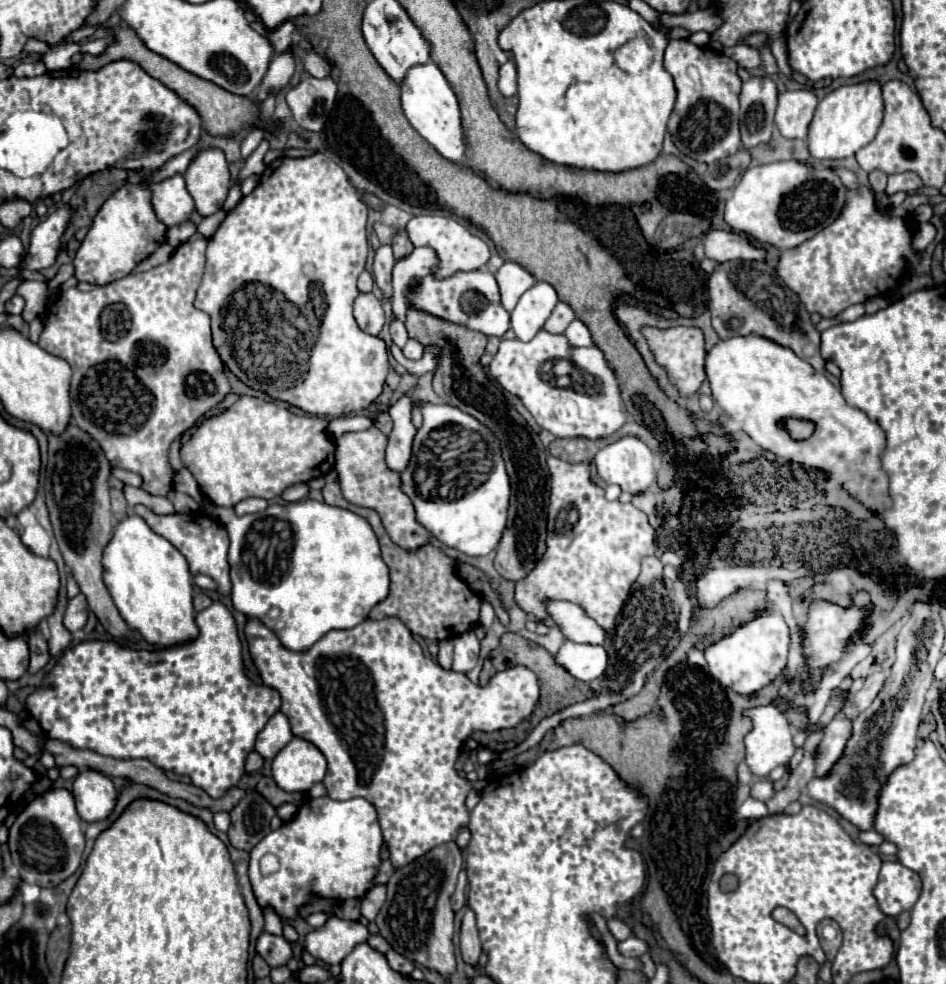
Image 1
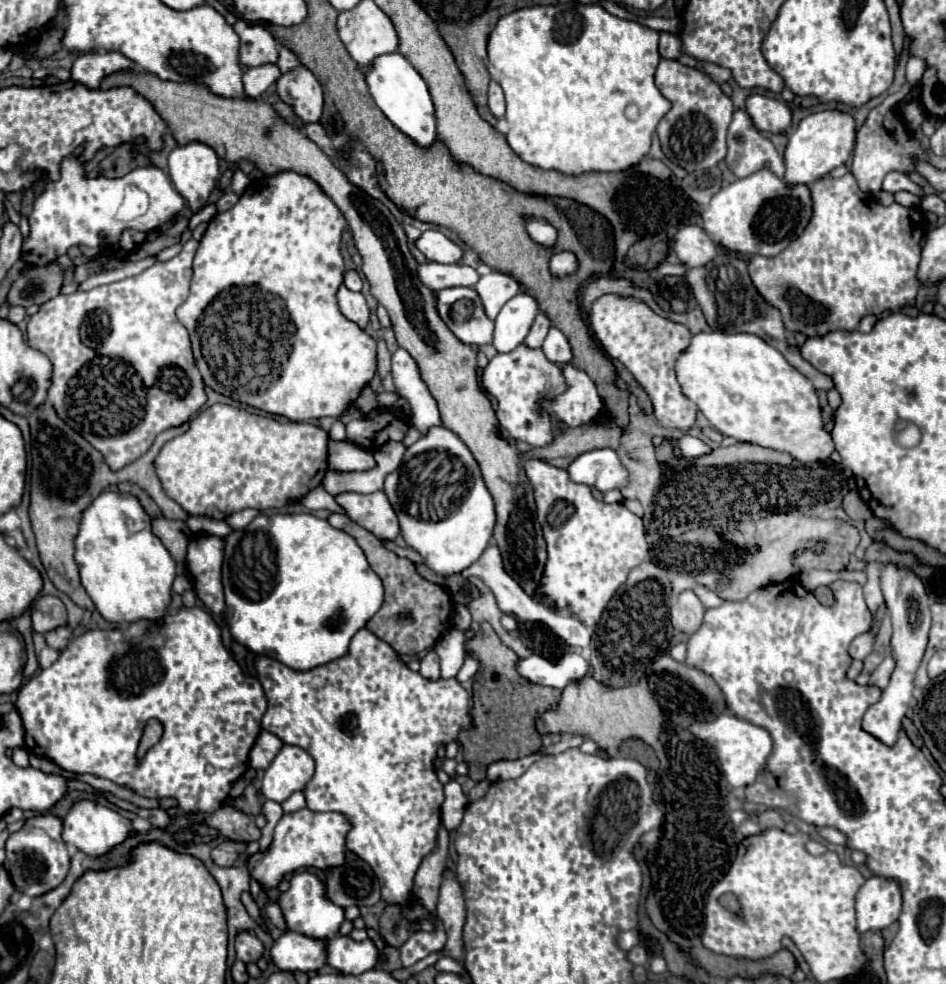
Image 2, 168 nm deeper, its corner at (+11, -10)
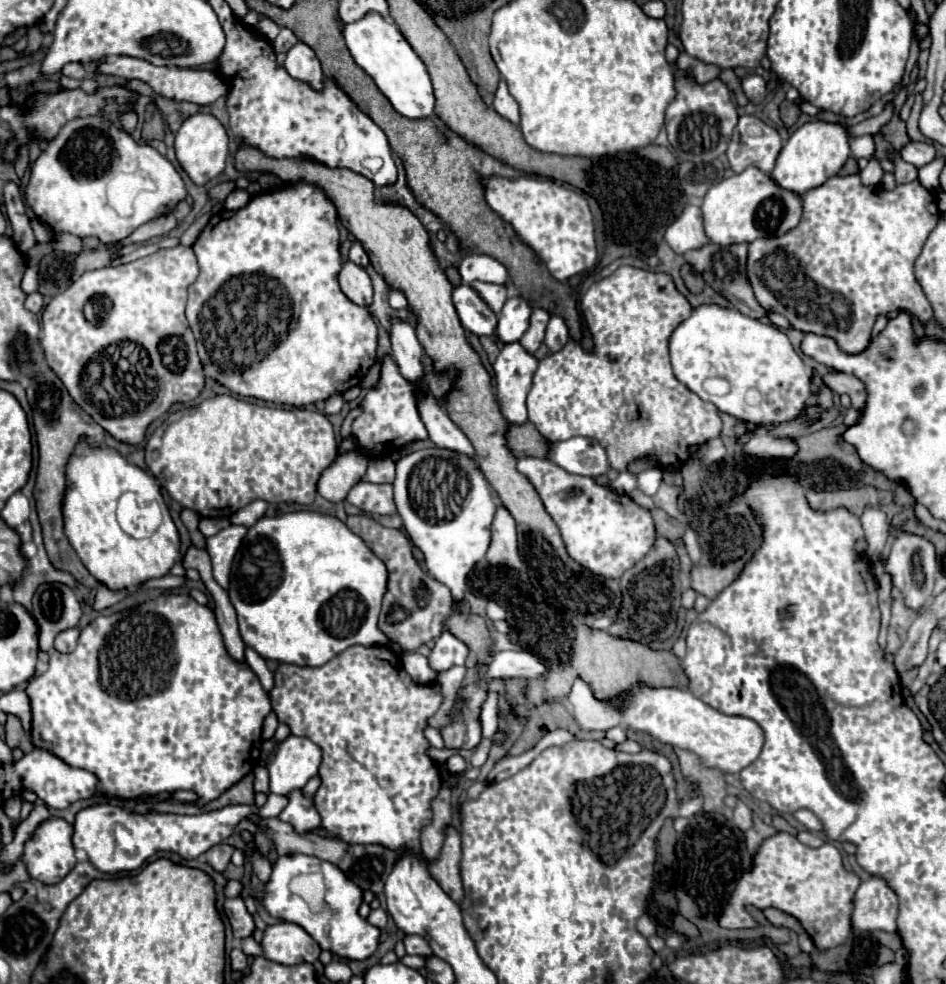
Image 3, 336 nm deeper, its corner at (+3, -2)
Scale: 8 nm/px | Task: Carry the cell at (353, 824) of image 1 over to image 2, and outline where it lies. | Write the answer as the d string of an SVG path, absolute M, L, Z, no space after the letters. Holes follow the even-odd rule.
M300 809L294 813L282 815L274 829L274 839L268 851L256 853L248 859L250 873L256 881L260 881L262 889L276 887L282 877L290 871L316 867L316 869L330 869L344 863L344 843L346 833L350 831L350 823L340 813L314 813L310 809Z

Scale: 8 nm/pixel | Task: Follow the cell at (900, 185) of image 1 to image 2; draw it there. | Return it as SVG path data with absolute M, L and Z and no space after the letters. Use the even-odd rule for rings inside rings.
M890 171L882 183L882 189L888 193L896 193L896 191L908 191L920 199L924 199L924 191L918 183L914 183L906 173L898 173L898 171Z

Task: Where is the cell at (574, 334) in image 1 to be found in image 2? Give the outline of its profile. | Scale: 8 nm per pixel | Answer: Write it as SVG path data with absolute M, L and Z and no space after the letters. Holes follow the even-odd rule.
M550 327L546 339L544 339L544 345L542 345L542 351L546 355L548 361L552 363L558 363L558 365L564 365L564 363L570 363L572 361L572 353L570 353L570 343L568 339L564 337L564 333L556 327Z

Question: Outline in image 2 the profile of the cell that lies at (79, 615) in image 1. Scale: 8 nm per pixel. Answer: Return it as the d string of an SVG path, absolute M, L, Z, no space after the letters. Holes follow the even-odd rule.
M58 627L58 629L50 631L50 633L46 633L44 637L46 637L46 643L48 643L50 649L64 649L68 645L72 633L68 631L68 627Z

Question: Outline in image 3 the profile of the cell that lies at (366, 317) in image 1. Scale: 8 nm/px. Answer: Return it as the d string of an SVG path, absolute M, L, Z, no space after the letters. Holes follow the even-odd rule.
M346 261L342 265L342 271L340 271L338 279L340 279L342 293L352 303L362 305L362 307L370 307L370 303L372 303L372 283L370 283L368 273L362 267Z

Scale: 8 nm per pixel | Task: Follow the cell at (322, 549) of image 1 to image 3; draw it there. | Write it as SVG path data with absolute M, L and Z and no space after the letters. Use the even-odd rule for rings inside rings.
M292 511L292 513L276 515L276 517L262 517L262 519L258 519L258 523L254 527L248 529L246 537L242 539L240 551L234 557L228 595L230 595L230 603L234 605L234 609L238 613L238 627L240 627L242 641L248 647L252 647L256 653L260 653L260 657L274 659L274 661L280 661L280 663L320 667L320 665L328 663L332 657L336 657L338 653L346 651L352 645L366 645L366 647L370 647L370 645L386 645L388 643L388 637L376 625L378 613L380 613L380 603L382 603L382 597L386 593L386 587L388 587L386 565L338 517L324 515L324 513L318 513L318 511Z

